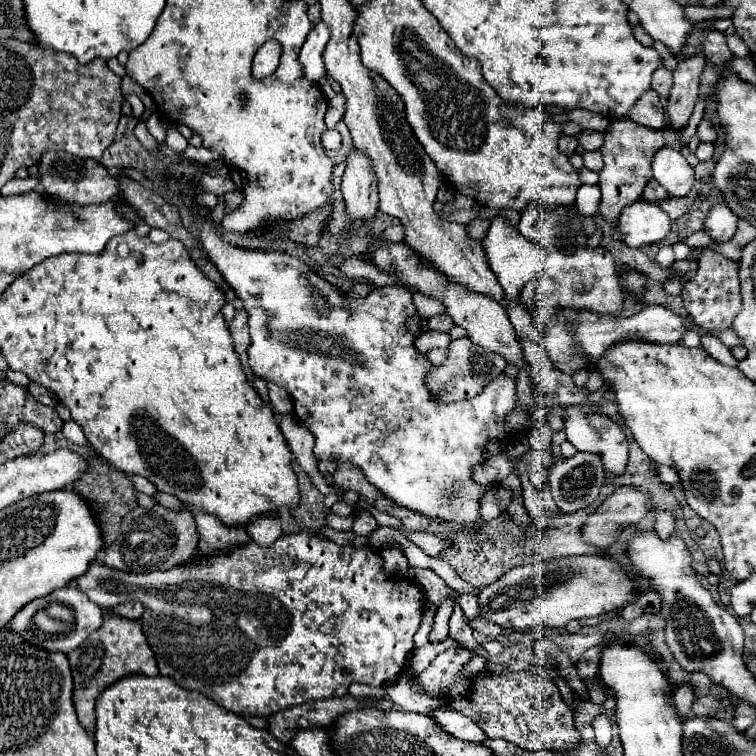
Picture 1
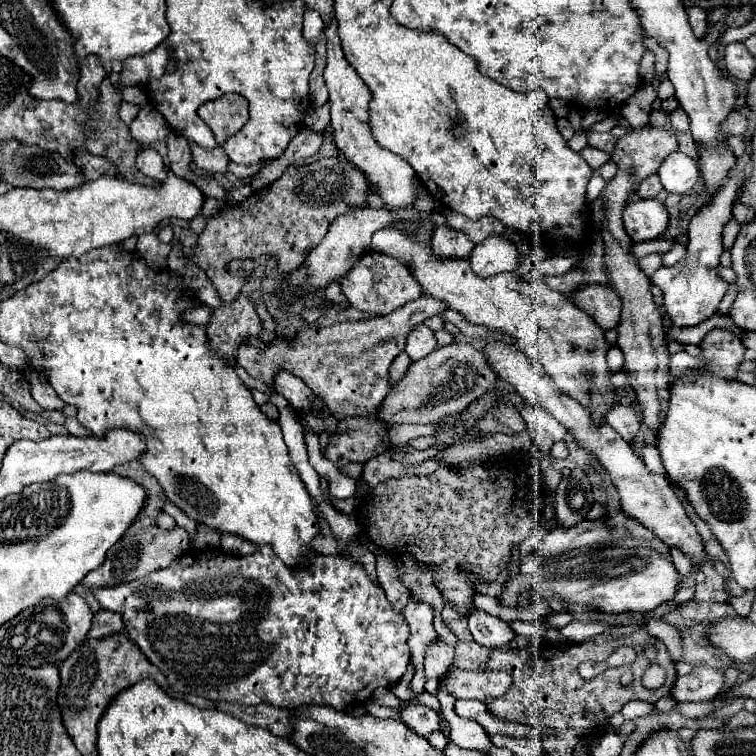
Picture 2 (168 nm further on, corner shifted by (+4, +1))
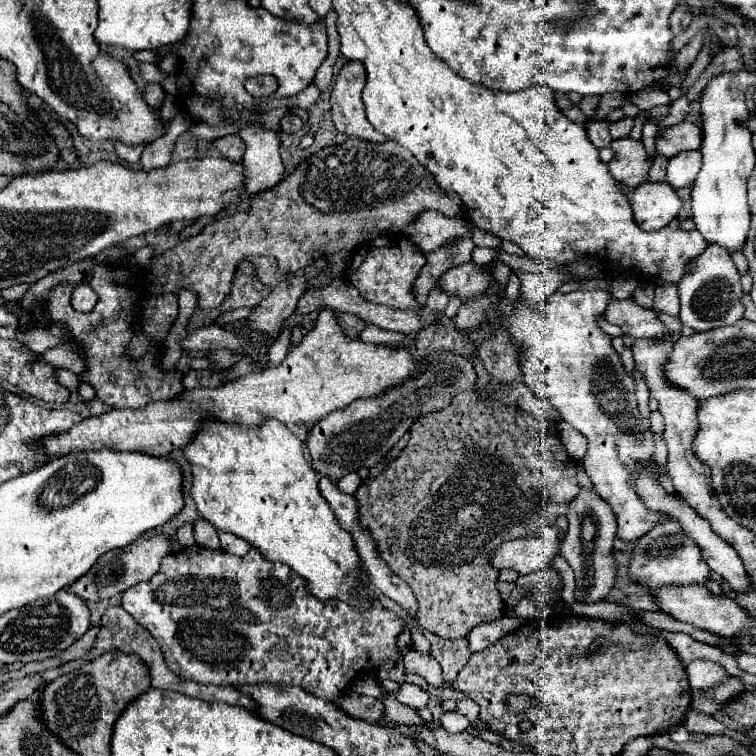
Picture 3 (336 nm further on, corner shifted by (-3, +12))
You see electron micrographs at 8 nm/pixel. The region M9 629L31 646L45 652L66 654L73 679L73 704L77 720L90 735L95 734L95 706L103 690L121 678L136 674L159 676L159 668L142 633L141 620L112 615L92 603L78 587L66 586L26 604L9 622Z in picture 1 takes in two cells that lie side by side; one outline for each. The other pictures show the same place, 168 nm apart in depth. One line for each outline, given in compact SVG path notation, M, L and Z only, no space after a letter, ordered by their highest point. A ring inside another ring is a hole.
M68 585L26 604L15 614L8 627L17 637L21 637L31 646L45 652L68 654L83 644L102 623L103 609L92 603L92 600L88 599L78 587Z
M109 609L103 610L103 623L92 632L83 644L66 654L73 679L73 704L77 720L90 735L95 734L97 718L95 706L103 690L121 678L136 674L159 676L159 668L150 646L142 633L141 620L127 620L112 615Z

